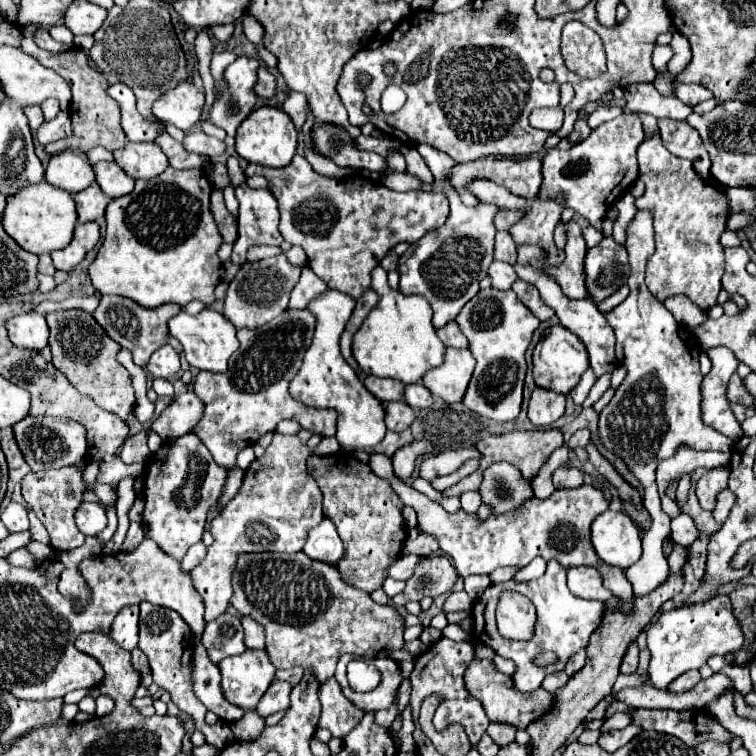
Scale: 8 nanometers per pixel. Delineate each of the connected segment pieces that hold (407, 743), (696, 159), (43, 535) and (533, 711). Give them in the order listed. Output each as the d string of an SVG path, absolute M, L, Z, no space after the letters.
M405 705L405 709L403 709L403 727L399 729L399 733L395 737L395 745L397 745L399 751L415 749L413 731L415 731L415 723L413 723L413 717L411 717L411 707Z
M659 119L659 131L663 137L663 145L677 157L689 159L693 163L693 169L709 179L709 155L701 143L699 133L689 127L685 121L673 121L673 119Z
M29 511L29 521L31 521L31 527L29 527L31 539L33 539L33 541L41 541L41 543L49 545L49 535L47 535L47 529L43 527L43 523L37 519L37 515L35 515L33 511Z
M473 659L473 663L467 667L465 671L465 683L467 683L467 691L479 699L485 707L485 713L491 721L499 721L499 723L511 723L517 729L525 729L531 721L535 721L537 717L541 717L543 713L547 713L547 709L553 703L551 693L547 693L543 687L533 691L533 693L521 693L515 689L513 679L503 675L501 671L497 671L493 667L493 661L489 659Z

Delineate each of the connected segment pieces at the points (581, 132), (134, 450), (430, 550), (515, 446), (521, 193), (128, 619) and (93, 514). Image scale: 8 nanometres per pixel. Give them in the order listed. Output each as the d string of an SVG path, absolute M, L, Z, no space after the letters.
M579 119L579 121L575 123L573 133L571 133L571 141L573 141L573 143L577 143L577 141L585 139L589 133L591 133L591 127L587 125L587 119Z
M142 430L136 435L129 437L121 449L121 461L123 463L146 464L147 460L147 433Z
M419 531L419 537L413 543L411 541L405 543L403 553L417 553L423 557L431 557L431 555L439 553L439 541L435 541L435 537L431 537L429 533Z
M533 429L533 431L511 431L511 433L505 433L505 435L491 435L491 437L485 437L485 439L481 439L479 443L477 443L477 449L481 451L481 465L479 465L479 469L475 471L475 473L471 473L469 477L465 477L463 481L459 481L457 485L453 485L453 487L449 487L449 489L445 489L443 491L443 495L451 495L451 497L459 497L463 491L461 489L479 489L479 485L481 485L481 477L483 477L483 469L487 469L491 463L497 463L497 461L507 461L507 463L511 463L511 465L515 465L519 471L521 471L521 475L525 477L525 479L533 479L535 475L537 475L537 471L541 469L541 465L549 459L549 455L555 451L555 449L559 449L563 445L563 435L561 435L561 431L559 429L545 429L545 431L541 431L541 429Z
M485 157L471 163L461 163L453 167L451 183L455 189L463 189L471 179L485 177L497 185L503 185L517 197L535 199L541 187L541 161L535 157L527 159L499 159Z
M130 605L121 609L119 615L115 617L113 621L113 627L111 627L111 639L127 649L127 651L133 651L138 647L138 632L139 632L139 606Z
M83 503L77 513L75 513L75 521L81 533L85 535L97 535L107 527L107 513L105 513L105 505L101 503Z

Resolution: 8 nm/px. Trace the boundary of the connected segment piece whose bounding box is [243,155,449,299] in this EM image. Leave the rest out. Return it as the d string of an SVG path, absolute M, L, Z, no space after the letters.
M295 155L293 161L287 167L273 169L249 163L243 171L246 178L259 175L267 177L271 193L279 201L281 221L279 221L279 233L285 241L291 245L301 245L307 253L309 267L319 275L331 289L337 289L341 293L351 295L353 299L359 299L371 285L371 271L381 263L381 259L401 241L415 243L419 237L423 237L429 231L439 229L447 217L449 217L449 201L443 193L437 191L391 191L385 185L377 185L375 181L363 177L363 175L351 175L343 179L327 179L313 171L313 167L307 163L303 155Z

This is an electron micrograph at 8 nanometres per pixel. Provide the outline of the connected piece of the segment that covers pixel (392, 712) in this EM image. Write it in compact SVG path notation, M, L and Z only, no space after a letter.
M397 697L393 699L391 707L389 709L381 709L375 713L375 721L379 725L385 725L385 728L389 729L393 725L393 721L399 717L399 707L397 707Z

